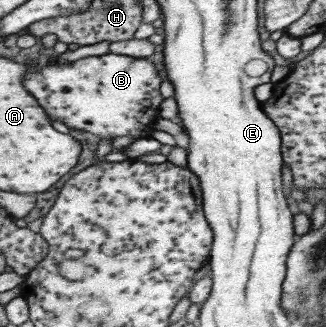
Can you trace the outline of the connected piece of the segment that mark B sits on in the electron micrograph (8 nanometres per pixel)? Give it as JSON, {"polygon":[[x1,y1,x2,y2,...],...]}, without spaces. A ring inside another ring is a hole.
{"polygon":[[109,52,40,70,33,69,34,62,26,66,29,66,26,88,42,100,44,108,50,108,54,120,64,120,74,129,92,132,102,139,121,136,141,139,151,133,154,120,160,116,164,102,160,92,162,75,157,64,146,58]]}

